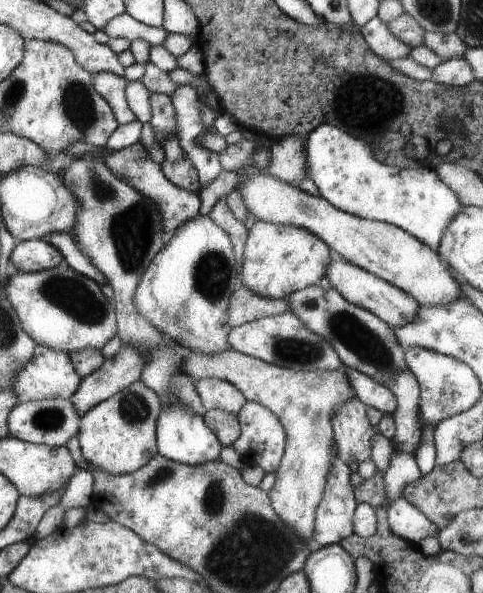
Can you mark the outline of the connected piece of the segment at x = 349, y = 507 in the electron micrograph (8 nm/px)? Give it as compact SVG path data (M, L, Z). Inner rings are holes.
M335 446L334 468L331 468L330 476L327 478L325 493L318 505L316 527L313 537L315 547L325 547L331 544L339 544L341 540L354 535L354 511L358 504L354 496L355 477L349 470L349 466L339 457Z

